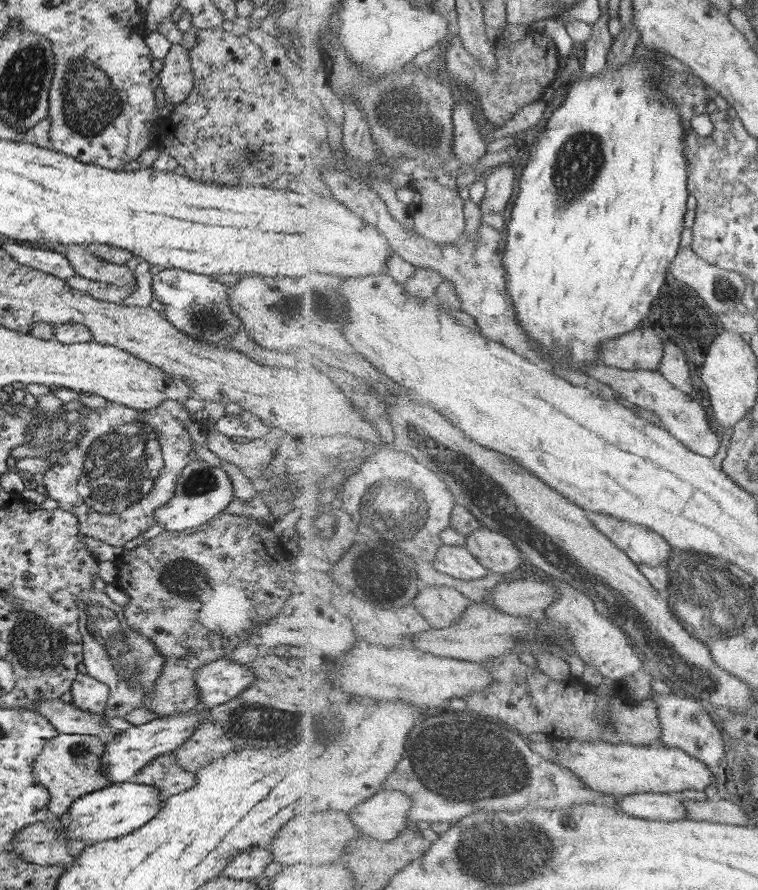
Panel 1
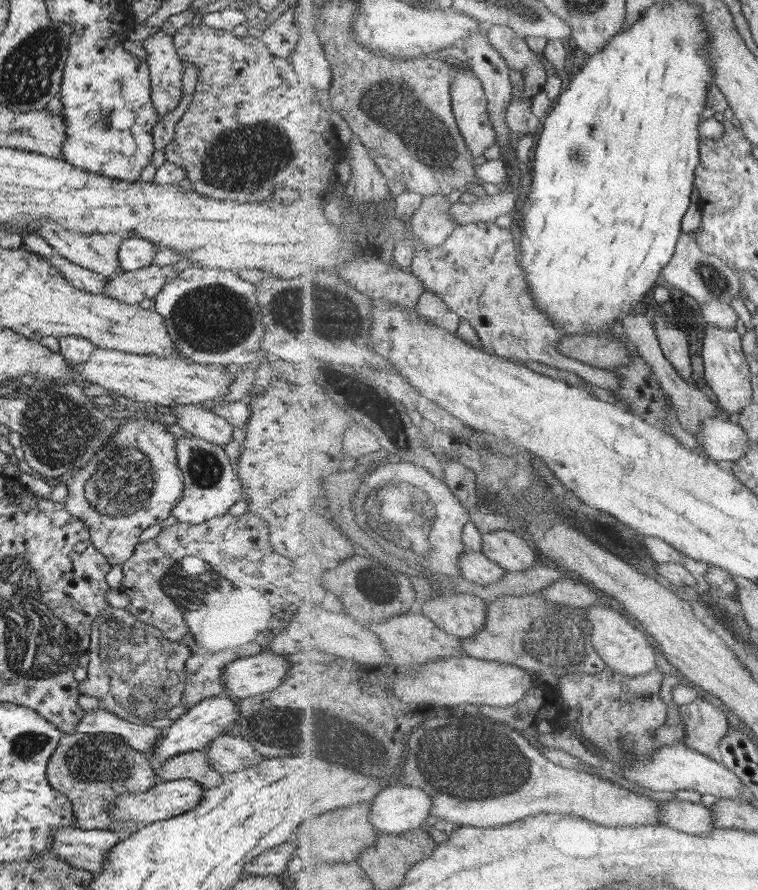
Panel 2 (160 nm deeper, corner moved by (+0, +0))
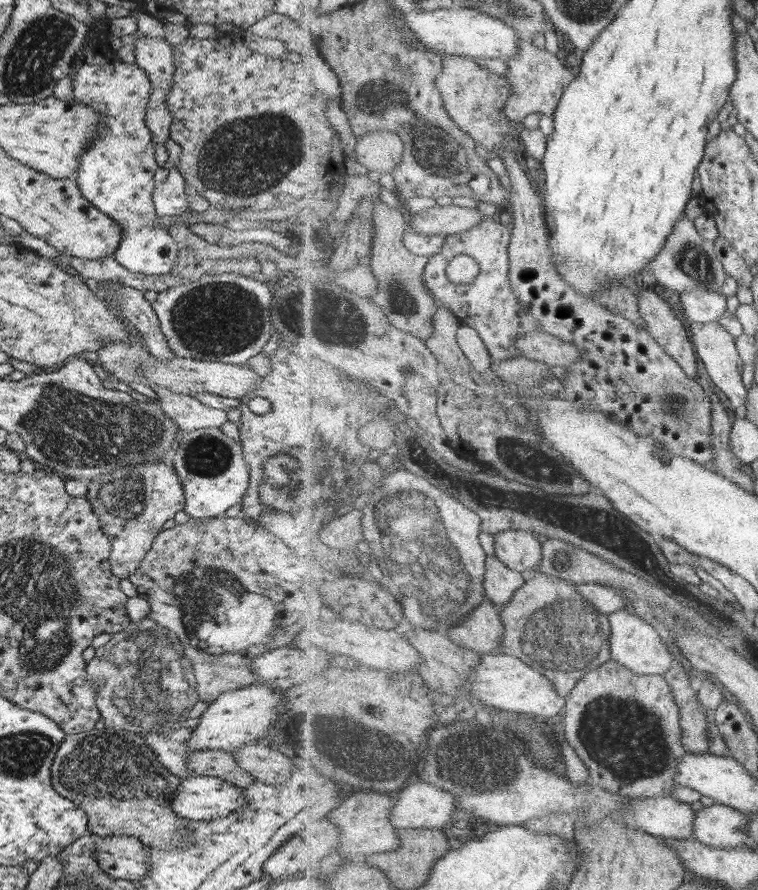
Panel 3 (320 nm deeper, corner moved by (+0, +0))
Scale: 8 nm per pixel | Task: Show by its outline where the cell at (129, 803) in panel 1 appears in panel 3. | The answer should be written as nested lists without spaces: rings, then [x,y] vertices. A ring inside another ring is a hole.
[[[193,775],[180,779],[179,790],[172,796],[170,807],[176,815],[180,816],[179,818],[185,818],[190,822],[215,821],[215,819],[229,816],[247,803],[242,787],[236,787],[217,777]]]

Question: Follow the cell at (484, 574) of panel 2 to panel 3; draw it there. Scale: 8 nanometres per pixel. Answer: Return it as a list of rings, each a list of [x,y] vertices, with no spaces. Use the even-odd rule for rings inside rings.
[[[496,554],[487,557],[484,585],[488,598],[498,607],[509,604],[525,583],[521,572],[509,568]]]

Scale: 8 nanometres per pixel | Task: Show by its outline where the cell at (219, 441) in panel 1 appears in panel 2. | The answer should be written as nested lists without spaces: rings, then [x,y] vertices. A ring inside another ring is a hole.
[[[201,404],[177,405],[171,407],[170,412],[177,419],[177,426],[194,437],[205,439],[223,448],[232,438],[232,424],[211,411],[201,409]]]

